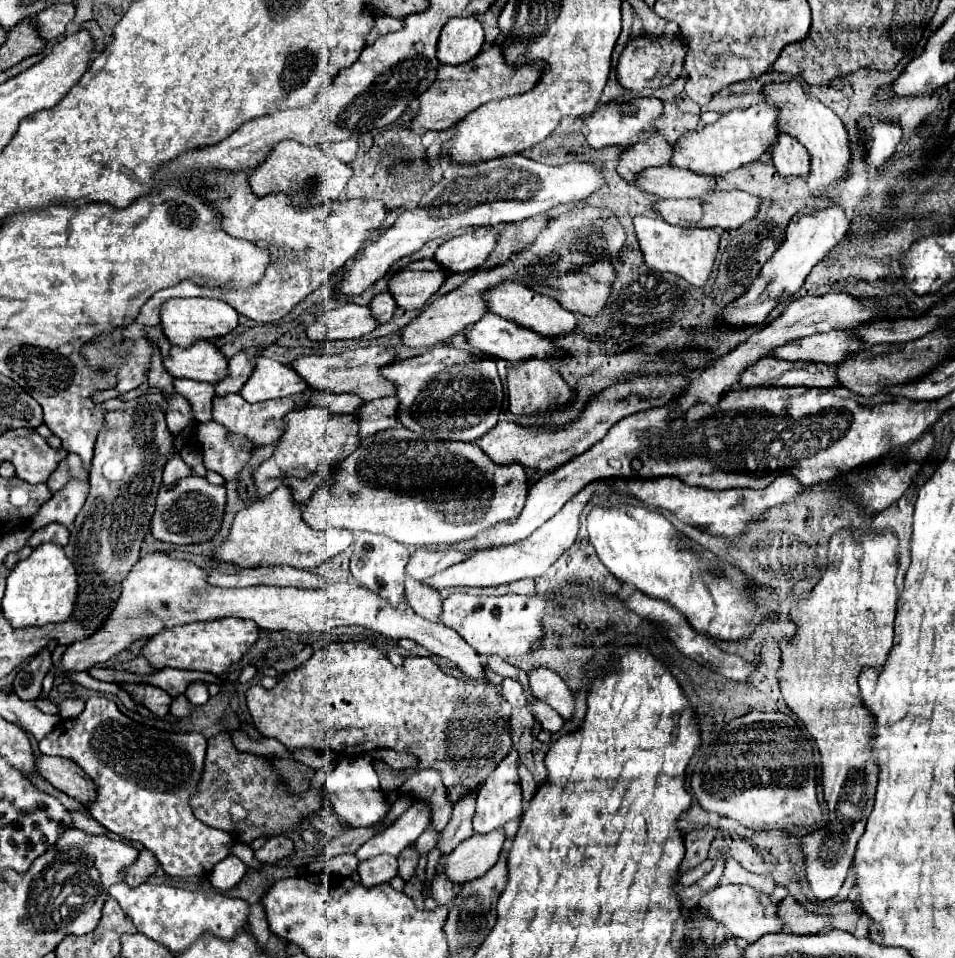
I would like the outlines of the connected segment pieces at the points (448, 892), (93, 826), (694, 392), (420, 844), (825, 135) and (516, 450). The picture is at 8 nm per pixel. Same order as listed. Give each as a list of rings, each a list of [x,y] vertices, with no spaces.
[[[436,875],[432,879],[432,887],[430,887],[430,897],[438,903],[438,905],[450,905],[454,899],[454,885],[444,877],[444,875]]]
[[[88,811],[72,813],[72,821],[74,821],[74,827],[78,827],[82,831],[88,831],[92,835],[106,835],[106,829],[96,819],[92,819]]]
[[[828,293],[828,295],[822,295],[822,297],[814,297],[814,295],[796,297],[786,305],[786,309],[774,321],[770,321],[764,329],[756,331],[746,343],[740,343],[734,351],[720,357],[722,361],[716,361],[714,365],[710,365],[710,369],[692,377],[692,385],[688,387],[688,397],[680,397],[678,403],[680,403],[682,409],[692,407],[696,401],[706,401],[710,405],[716,405],[720,395],[724,391],[732,389],[738,383],[740,373],[746,367],[750,367],[754,361],[758,361],[762,357],[768,357],[774,347],[784,345],[786,341],[794,341],[794,339],[800,339],[800,337],[814,335],[814,333],[828,333],[828,331],[834,331],[834,329],[846,329],[846,331],[854,329],[862,321],[870,319],[878,309],[880,309],[880,305],[874,305],[872,301],[858,301],[858,299],[854,299],[846,293]]]
[[[428,827],[428,829],[416,839],[416,849],[418,849],[420,853],[430,851],[430,849],[438,843],[438,837],[440,837],[440,831],[432,831],[432,827]]]
[[[798,81],[788,83],[766,83],[762,87],[762,95],[766,101],[770,101],[774,107],[780,107],[780,123],[784,123],[784,133],[796,137],[812,159],[812,171],[808,175],[808,187],[812,193],[818,193],[826,189],[828,185],[840,183],[850,175],[848,163],[850,163],[850,147],[848,147],[848,135],[838,119],[838,115],[822,105],[816,97],[808,97],[804,87]]]
[[[638,375],[626,381],[616,381],[608,389],[592,395],[584,409],[580,411],[578,419],[560,429],[542,429],[542,427],[522,427],[512,421],[498,421],[494,429],[490,429],[484,437],[476,443],[494,463],[522,463],[526,467],[534,467],[540,471],[554,471],[562,463],[570,461],[572,457],[584,453],[594,443],[604,439],[608,429],[618,423],[622,417],[632,413],[640,413],[652,407],[662,407],[670,401],[670,397],[684,391],[688,385],[684,375]]]

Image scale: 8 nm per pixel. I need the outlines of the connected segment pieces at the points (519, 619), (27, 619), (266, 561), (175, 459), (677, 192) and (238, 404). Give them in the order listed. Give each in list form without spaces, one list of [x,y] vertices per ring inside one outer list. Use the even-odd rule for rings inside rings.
[[[453,587],[444,599],[440,623],[448,625],[464,637],[464,641],[478,655],[498,655],[498,657],[520,657],[530,649],[540,645],[542,625],[540,619],[552,611],[556,601],[548,601],[540,595],[515,594],[487,595],[480,592],[483,587]]]
[[[54,543],[36,547],[28,559],[20,561],[8,575],[6,593],[2,599],[2,611],[8,623],[16,629],[42,627],[48,623],[62,623],[72,615],[76,603],[76,571],[64,549]]]
[[[278,487],[264,499],[254,501],[234,515],[230,535],[214,549],[214,559],[222,563],[232,563],[242,569],[268,567],[268,565],[290,565],[296,569],[314,571],[328,557],[342,553],[352,545],[354,537],[344,529],[316,531],[308,527],[302,519],[302,507],[294,503],[288,487]]]
[[[174,451],[172,457],[168,459],[168,463],[164,465],[164,485],[172,485],[172,483],[176,483],[178,479],[188,477],[188,475],[192,475],[192,469],[182,461],[180,453]]]
[[[662,165],[642,171],[640,179],[636,179],[636,187],[654,197],[664,197],[664,199],[702,197],[716,189],[716,179],[710,175],[698,175],[678,167]]]
[[[306,391],[296,395],[296,397],[284,397],[284,399],[274,399],[274,401],[264,401],[264,403],[246,403],[238,393],[226,395],[226,397],[216,397],[214,399],[214,409],[212,409],[212,419],[220,425],[226,427],[226,431],[230,435],[242,437],[248,443],[252,443],[252,447],[264,447],[264,445],[272,445],[278,441],[280,433],[282,433],[282,419],[288,411],[296,409],[296,403],[300,399],[304,399]]]

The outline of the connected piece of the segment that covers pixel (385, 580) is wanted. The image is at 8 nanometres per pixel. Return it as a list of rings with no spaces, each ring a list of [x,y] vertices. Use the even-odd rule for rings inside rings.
[[[360,533],[360,537],[354,543],[354,553],[350,559],[350,573],[362,587],[376,591],[382,599],[388,599],[392,603],[392,607],[396,607],[396,603],[400,603],[400,599],[404,599],[406,563],[408,563],[408,549],[402,543],[396,543],[388,537],[384,537],[384,547],[380,547],[380,535]]]

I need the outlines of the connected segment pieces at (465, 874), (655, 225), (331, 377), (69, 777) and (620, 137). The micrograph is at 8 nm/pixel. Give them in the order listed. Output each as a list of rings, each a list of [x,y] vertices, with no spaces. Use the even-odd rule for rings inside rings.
[[[502,829],[490,831],[488,835],[474,832],[470,839],[438,859],[436,873],[446,873],[452,883],[472,881],[484,875],[498,861],[504,841],[506,833]]]
[[[636,215],[632,219],[634,231],[640,243],[640,251],[644,255],[644,263],[650,271],[660,271],[660,273],[674,273],[688,283],[696,287],[704,287],[720,243],[720,233],[716,229],[700,229],[700,227],[672,227],[662,219],[654,219],[648,215]]]
[[[370,345],[370,347],[358,347],[352,351],[344,351],[340,355],[302,355],[290,363],[290,367],[308,383],[314,391],[326,391],[326,393],[348,393],[348,395],[360,395],[364,401],[372,401],[378,397],[390,397],[396,393],[390,381],[382,379],[378,369],[382,365],[388,365],[396,359],[396,353],[392,347],[384,345]]]
[[[40,755],[36,757],[36,771],[52,787],[64,791],[66,795],[78,799],[84,805],[88,805],[88,801],[96,795],[96,787],[92,779],[70,759]]]
[[[636,97],[630,101],[610,101],[604,103],[600,109],[596,109],[592,115],[582,117],[584,127],[588,127],[588,145],[594,149],[602,149],[608,145],[628,145],[632,137],[646,133],[652,127],[652,121],[662,113],[662,101],[656,97]]]

